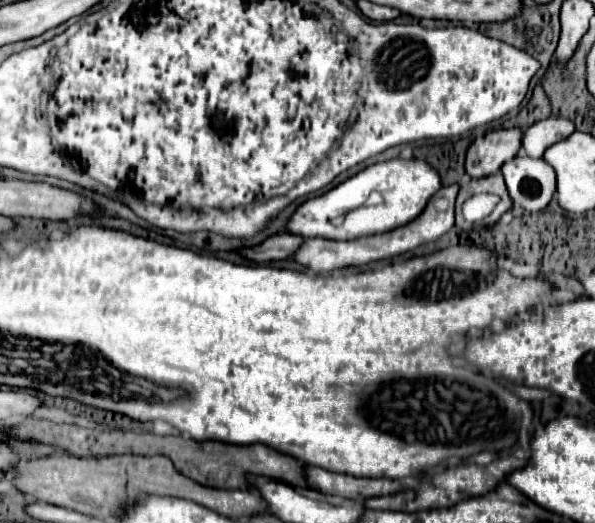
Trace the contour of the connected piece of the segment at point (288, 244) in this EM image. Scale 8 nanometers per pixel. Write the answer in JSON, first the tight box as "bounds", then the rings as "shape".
{"bounds":[239,232,303,262],"shape":[[[289,232],[285,234],[275,234],[269,236],[265,242],[251,246],[251,248],[241,248],[239,254],[251,262],[273,262],[273,260],[285,260],[289,258],[299,246],[303,238],[293,236]]]}

